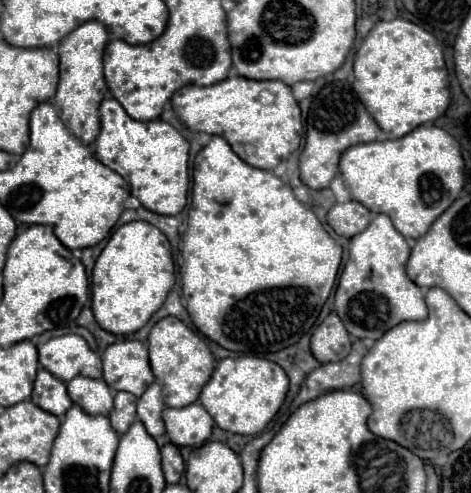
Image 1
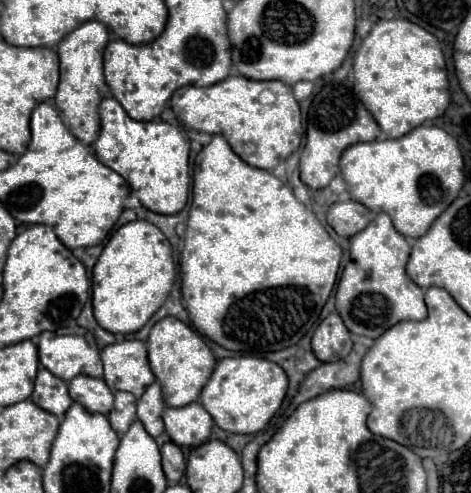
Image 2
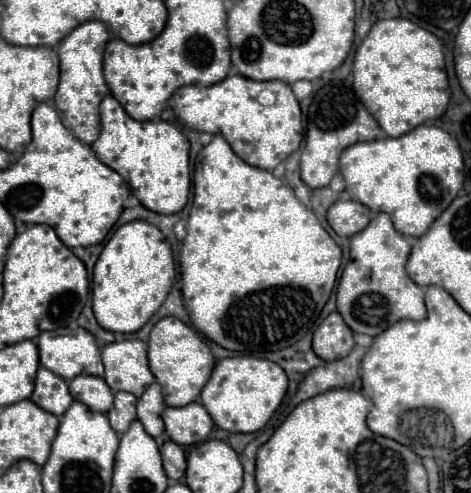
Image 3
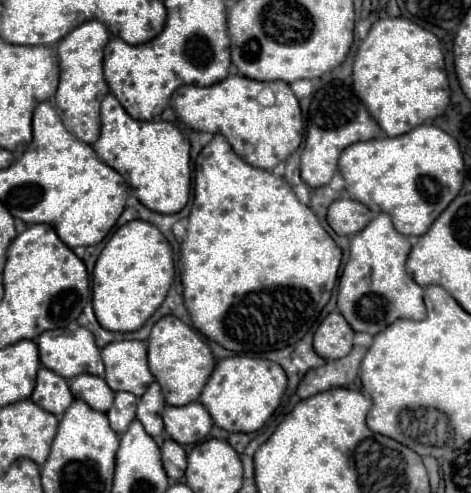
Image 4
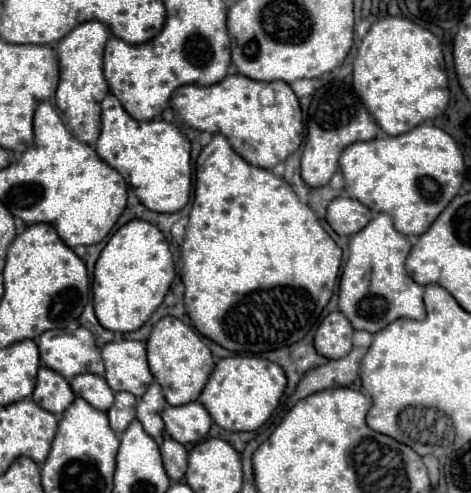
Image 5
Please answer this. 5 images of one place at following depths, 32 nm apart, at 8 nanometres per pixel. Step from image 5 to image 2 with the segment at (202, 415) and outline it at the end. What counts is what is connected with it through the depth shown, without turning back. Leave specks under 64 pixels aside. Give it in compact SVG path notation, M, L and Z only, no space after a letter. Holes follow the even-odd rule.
M198 402L182 408L166 408L162 420L166 424L166 434L178 446L204 444L214 426L212 416L208 416L204 406Z

